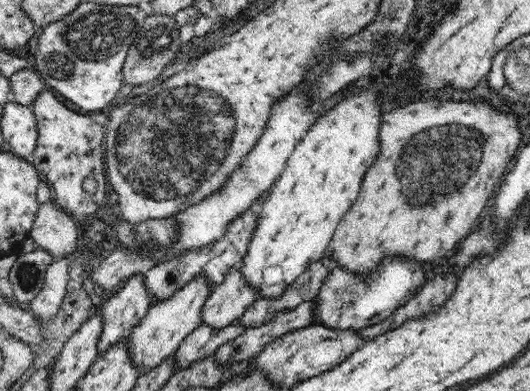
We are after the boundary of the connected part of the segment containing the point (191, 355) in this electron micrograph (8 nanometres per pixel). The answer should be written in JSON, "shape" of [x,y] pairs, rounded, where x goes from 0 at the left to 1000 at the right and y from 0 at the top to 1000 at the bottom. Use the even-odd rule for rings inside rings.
{"shape":[[[442,826],[436,836],[425,836],[417,847],[391,831],[374,834],[342,877],[330,903],[330,949],[358,941],[370,931],[370,923],[402,910],[417,882],[447,867],[460,847],[460,836],[451,826]]]}

